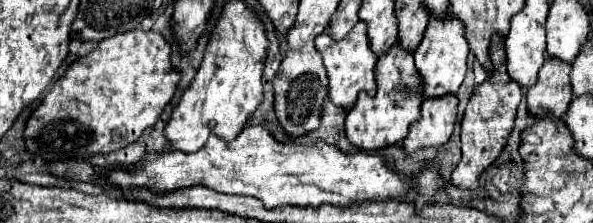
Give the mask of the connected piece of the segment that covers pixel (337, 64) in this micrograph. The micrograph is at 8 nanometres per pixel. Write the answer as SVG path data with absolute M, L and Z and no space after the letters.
M362 20L340 42L334 42L328 34L320 34L314 42L314 48L322 54L322 60L324 60L326 72L328 72L328 80L330 80L328 96L336 106L340 106L344 110L350 110L354 106L360 90L364 90L368 96L376 94L376 82L374 82L376 56L370 48L370 40L366 36L366 24Z

